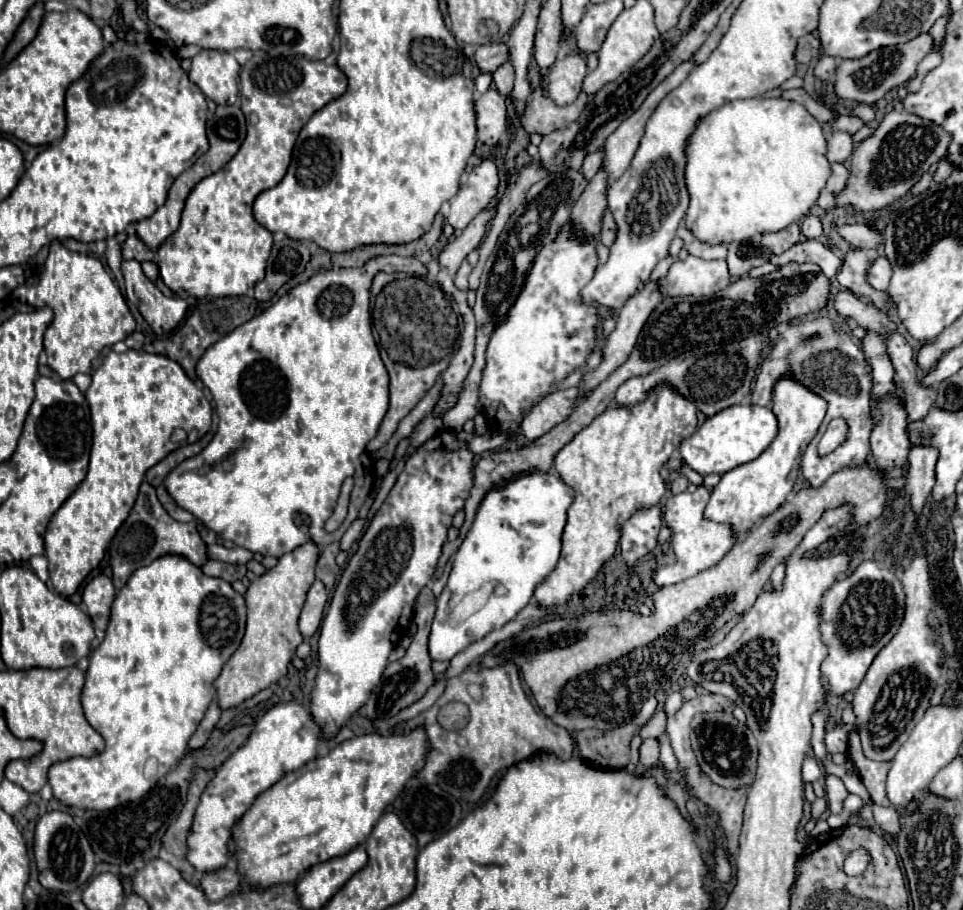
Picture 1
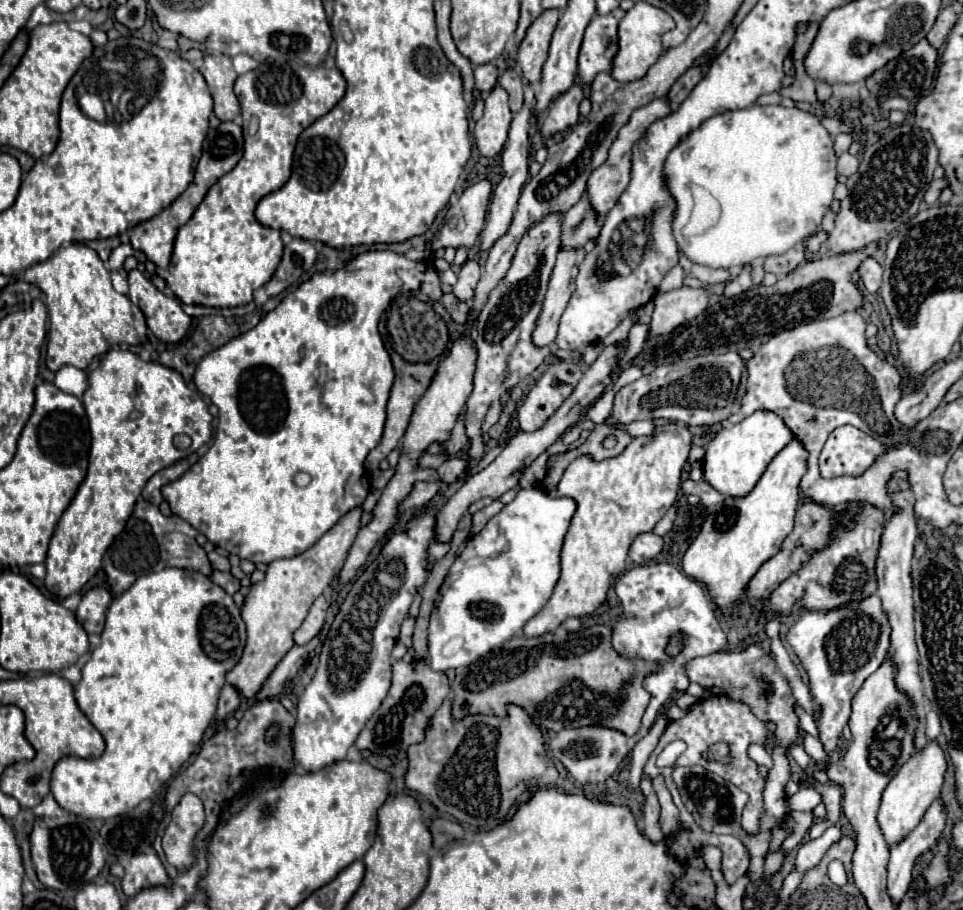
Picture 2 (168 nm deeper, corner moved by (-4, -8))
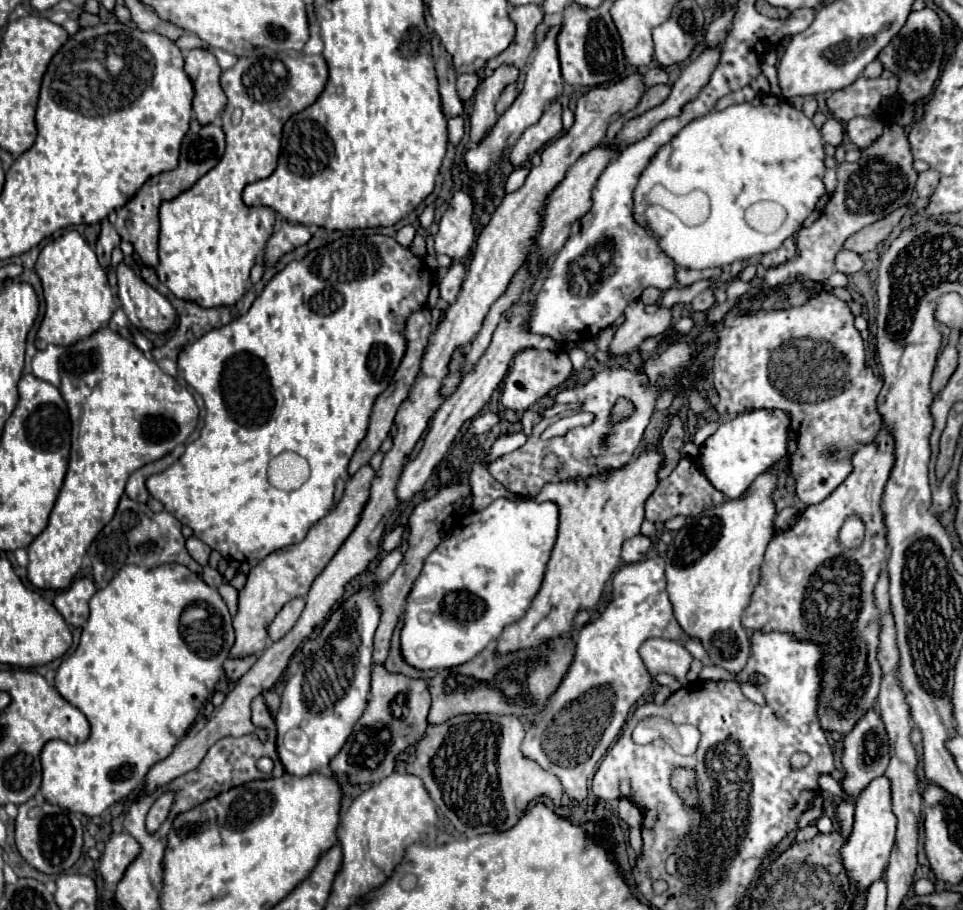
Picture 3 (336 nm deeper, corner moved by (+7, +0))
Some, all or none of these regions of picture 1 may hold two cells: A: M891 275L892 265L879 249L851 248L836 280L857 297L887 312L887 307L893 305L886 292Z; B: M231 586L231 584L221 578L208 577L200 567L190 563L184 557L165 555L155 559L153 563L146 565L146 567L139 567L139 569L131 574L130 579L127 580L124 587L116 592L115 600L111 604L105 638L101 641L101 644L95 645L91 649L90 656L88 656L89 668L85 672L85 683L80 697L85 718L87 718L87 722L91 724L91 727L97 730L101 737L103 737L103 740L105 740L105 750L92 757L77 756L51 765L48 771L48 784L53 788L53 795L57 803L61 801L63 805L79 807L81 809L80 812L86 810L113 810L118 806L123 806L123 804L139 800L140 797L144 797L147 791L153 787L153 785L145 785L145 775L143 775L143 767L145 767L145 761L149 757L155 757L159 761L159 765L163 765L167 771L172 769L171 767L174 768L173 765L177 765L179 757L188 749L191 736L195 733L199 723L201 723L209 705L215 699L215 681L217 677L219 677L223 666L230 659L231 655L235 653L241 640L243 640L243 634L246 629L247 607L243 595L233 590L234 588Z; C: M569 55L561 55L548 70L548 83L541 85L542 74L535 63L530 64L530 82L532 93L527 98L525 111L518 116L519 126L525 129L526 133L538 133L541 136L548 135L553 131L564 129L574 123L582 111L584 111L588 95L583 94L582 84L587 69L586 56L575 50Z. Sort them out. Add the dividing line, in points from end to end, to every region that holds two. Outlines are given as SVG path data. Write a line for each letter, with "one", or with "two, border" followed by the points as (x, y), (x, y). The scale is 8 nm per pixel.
A: two, border (880, 252), (867, 267), (866, 280), (876, 290), (885, 292)
B: one
C: two, border (544, 87), (547, 96), (560, 106), (572, 102), (582, 92)

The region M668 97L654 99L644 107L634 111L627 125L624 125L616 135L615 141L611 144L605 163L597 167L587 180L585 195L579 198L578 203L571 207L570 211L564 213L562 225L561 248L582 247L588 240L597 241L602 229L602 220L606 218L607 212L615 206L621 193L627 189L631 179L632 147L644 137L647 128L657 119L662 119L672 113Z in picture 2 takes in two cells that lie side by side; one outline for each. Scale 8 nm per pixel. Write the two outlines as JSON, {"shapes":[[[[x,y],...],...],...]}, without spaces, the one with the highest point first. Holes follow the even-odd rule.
{"shapes":[[[[661,97],[654,99],[651,103],[647,103],[644,107],[640,107],[634,111],[631,118],[628,120],[627,125],[624,125],[616,135],[615,141],[611,144],[607,159],[605,163],[597,167],[595,171],[591,173],[591,177],[587,180],[587,187],[585,188],[585,195],[589,200],[589,205],[596,211],[597,217],[601,220],[606,218],[607,212],[615,206],[615,203],[619,200],[621,193],[627,189],[629,181],[631,179],[631,167],[632,167],[632,147],[635,143],[644,137],[647,128],[657,119],[662,119],[672,113],[670,102],[668,97]]],[[[586,196],[564,213],[561,248],[582,247],[588,240],[597,241],[602,229],[602,220],[589,205]]]]}

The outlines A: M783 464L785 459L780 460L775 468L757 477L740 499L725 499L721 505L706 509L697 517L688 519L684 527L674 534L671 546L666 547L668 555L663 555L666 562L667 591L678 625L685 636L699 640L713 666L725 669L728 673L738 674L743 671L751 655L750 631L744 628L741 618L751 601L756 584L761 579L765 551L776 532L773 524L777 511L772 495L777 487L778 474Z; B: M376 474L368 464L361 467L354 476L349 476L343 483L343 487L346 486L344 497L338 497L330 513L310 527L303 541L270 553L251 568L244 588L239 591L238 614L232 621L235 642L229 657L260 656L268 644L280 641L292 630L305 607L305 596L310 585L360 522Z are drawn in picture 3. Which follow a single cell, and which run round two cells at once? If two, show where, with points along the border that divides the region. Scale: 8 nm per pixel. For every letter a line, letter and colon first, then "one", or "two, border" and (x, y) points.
A: one
B: two, border (304, 598), (300, 596), (292, 598), (273, 617), (266, 630), (267, 636), (271, 641)

